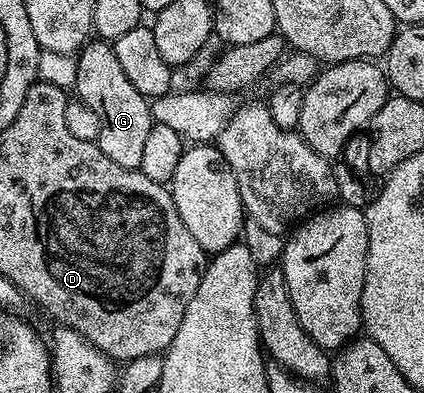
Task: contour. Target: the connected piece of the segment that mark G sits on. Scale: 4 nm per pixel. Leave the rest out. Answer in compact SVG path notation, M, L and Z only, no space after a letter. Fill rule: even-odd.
M101 39L87 40L77 54L77 59L78 70L74 89L98 120L98 149L104 151L104 155L108 155L112 163L120 163L120 167L140 169L144 142L152 124L150 101L143 97L140 91L136 91L128 75L124 75L111 42Z

